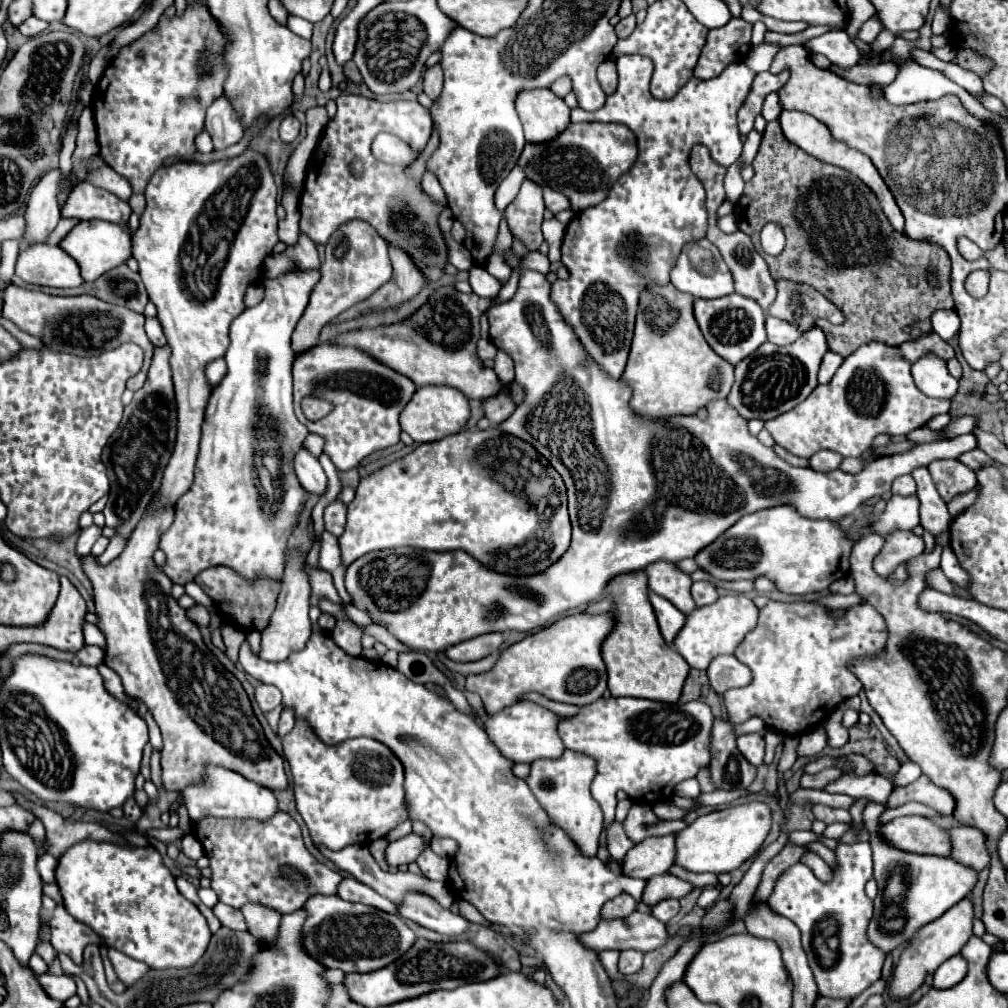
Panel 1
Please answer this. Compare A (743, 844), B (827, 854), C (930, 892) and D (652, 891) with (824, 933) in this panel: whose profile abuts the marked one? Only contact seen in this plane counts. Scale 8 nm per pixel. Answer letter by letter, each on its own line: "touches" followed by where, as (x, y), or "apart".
A: apart
B: touches (836, 859)
C: touches (867, 933)
D: apart

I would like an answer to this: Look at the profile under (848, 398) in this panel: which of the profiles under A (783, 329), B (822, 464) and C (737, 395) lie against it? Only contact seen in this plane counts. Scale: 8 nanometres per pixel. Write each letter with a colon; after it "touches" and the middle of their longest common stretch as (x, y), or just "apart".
A: apart
B: touches (827, 449)
C: touches (793, 407)

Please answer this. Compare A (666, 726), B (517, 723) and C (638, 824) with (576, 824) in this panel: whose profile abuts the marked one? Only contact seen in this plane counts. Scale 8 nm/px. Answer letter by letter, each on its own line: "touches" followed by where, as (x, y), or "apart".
A: touches (594, 774)
B: touches (549, 757)
C: apart

